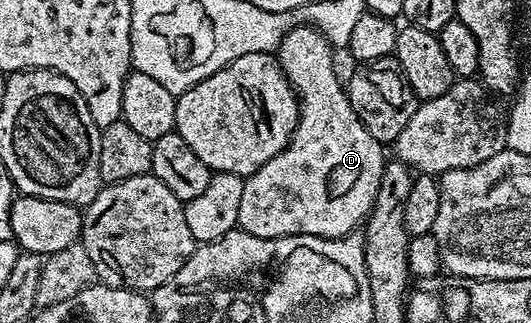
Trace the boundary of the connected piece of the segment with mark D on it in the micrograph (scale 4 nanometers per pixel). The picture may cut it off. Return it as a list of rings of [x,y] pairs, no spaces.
[[[297,25],[281,41],[277,52],[279,68],[291,82],[299,101],[299,123],[287,148],[265,161],[257,173],[246,176],[241,189],[241,213],[238,230],[253,237],[275,240],[286,235],[316,235],[336,239],[350,235],[370,215],[381,185],[385,166],[384,144],[378,143],[351,108],[344,84],[335,72],[331,43],[310,25]]]

